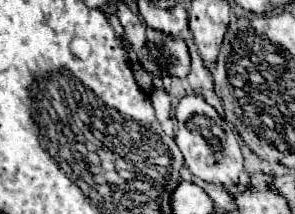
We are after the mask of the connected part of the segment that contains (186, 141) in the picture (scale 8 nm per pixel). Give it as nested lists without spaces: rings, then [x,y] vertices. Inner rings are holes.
[[[186,95],[176,109],[176,117],[176,145],[180,147],[186,159],[186,167],[192,171],[192,175],[222,187],[238,185],[244,157],[240,153],[240,145],[232,127],[216,113],[216,109],[210,107],[200,95]]]

